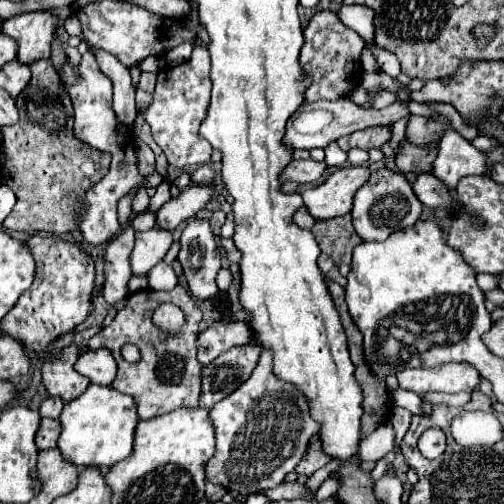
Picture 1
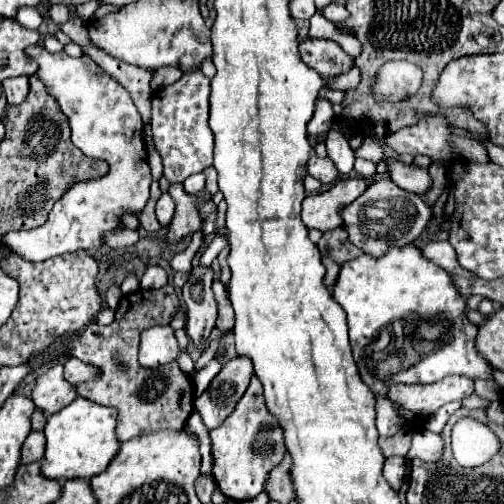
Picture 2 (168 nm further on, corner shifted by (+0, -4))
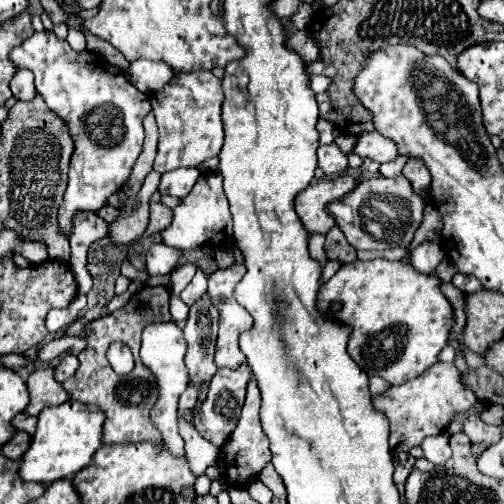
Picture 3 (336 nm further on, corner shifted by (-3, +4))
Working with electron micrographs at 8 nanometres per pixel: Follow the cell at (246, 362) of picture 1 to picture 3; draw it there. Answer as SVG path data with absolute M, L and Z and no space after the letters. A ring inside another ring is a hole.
M240 364L234 370L232 368L220 368L214 374L214 378L212 378L212 382L208 386L208 396L206 396L206 400L200 406L200 412L196 412L194 418L192 418L192 424L200 432L200 436L210 440L214 446L222 446L224 440L234 430L234 426L236 426L238 418L240 418L242 406L244 406L246 384L248 384L250 376L252 376L252 370L248 368L248 364Z

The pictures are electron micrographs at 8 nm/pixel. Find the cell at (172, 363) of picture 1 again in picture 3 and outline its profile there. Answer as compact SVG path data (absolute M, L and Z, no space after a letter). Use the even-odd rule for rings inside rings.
M144 286L140 292L136 292L128 304L110 316L104 316L100 320L88 322L86 318L74 320L68 328L66 334L78 336L86 340L84 352L78 354L80 368L72 376L72 380L66 380L62 386L70 392L72 400L84 402L84 404L96 404L106 412L106 424L104 424L104 442L106 444L116 444L116 442L136 442L136 440L150 440L154 444L160 444L160 430L152 424L150 420L150 410L158 400L158 388L156 388L156 376L144 368L140 356L138 356L138 340L146 324L150 322L168 322L170 312L168 312L168 302L170 302L170 290L166 286ZM120 340L128 344L134 352L134 370L126 376L118 376L110 362L106 360L106 350L110 342Z

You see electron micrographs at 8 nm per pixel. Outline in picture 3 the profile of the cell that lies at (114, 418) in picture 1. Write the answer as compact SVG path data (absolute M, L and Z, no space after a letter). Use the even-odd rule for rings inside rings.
M68 400L60 406L48 406L38 414L38 428L32 436L32 444L28 452L22 456L20 476L28 482L52 484L60 478L72 478L76 472L86 468L92 462L96 450L102 442L104 428L104 412L94 404L76 404L76 400Z

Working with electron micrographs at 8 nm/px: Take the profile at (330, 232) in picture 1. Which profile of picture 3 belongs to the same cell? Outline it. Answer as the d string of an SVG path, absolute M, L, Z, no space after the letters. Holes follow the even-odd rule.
M336 226L326 234L324 250L330 260L338 260L342 264L356 260L356 250L348 244L348 240L344 240L344 234Z

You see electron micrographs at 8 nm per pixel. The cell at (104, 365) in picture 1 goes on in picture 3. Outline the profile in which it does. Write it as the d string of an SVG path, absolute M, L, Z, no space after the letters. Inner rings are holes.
M66 354L62 362L56 366L56 380L58 382L68 380L76 372L76 368L78 368L78 358L74 354Z

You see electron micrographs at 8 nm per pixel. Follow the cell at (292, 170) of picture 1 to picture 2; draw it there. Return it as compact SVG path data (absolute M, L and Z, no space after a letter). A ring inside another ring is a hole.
M311 156L309 158L309 164L307 164L307 172L311 176L315 176L317 180L321 180L321 184L331 184L335 182L341 174L337 172L335 164L329 160L329 158L319 158L319 156Z

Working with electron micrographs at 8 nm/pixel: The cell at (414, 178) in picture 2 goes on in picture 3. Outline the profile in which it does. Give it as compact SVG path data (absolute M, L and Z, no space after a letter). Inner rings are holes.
M362 132L354 152L362 158L372 158L376 162L392 162L398 158L396 144L378 132Z

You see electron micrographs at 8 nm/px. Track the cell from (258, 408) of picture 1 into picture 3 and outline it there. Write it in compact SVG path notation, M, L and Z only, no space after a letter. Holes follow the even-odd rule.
M250 378L248 382L248 394L246 394L246 402L242 408L242 416L232 432L232 436L224 442L224 446L220 448L220 464L218 468L222 470L222 478L238 488L244 488L250 480L258 478L260 470L264 468L264 464L270 462L270 448L268 448L268 438L264 436L264 430L260 428L260 416L258 416L258 408L260 408L260 390L254 378Z

